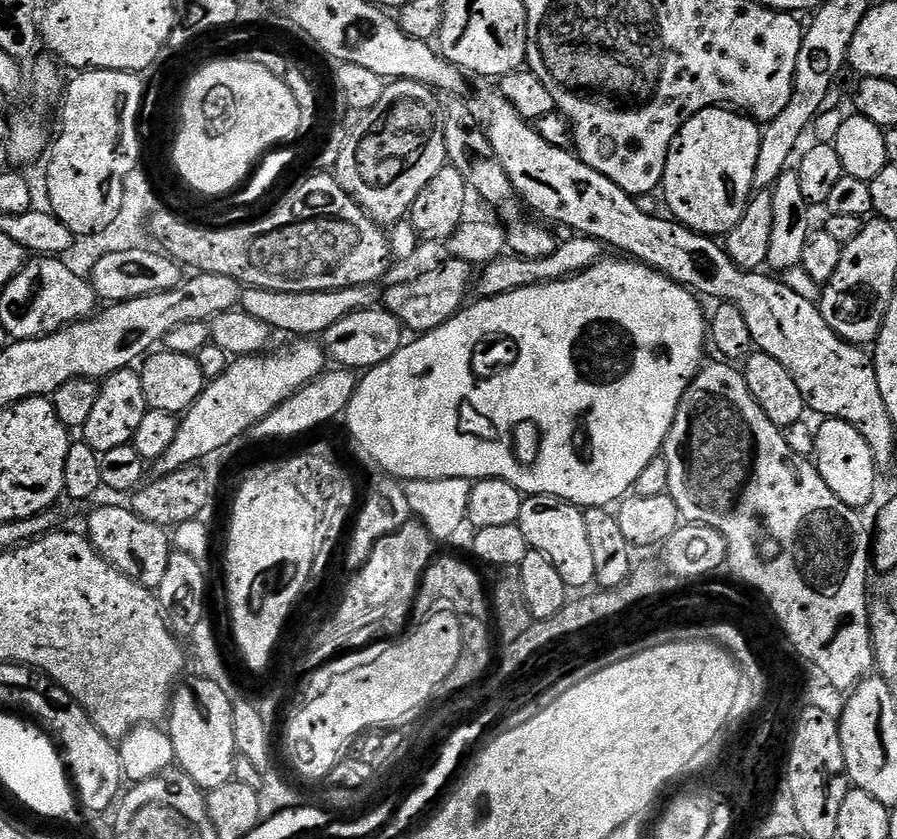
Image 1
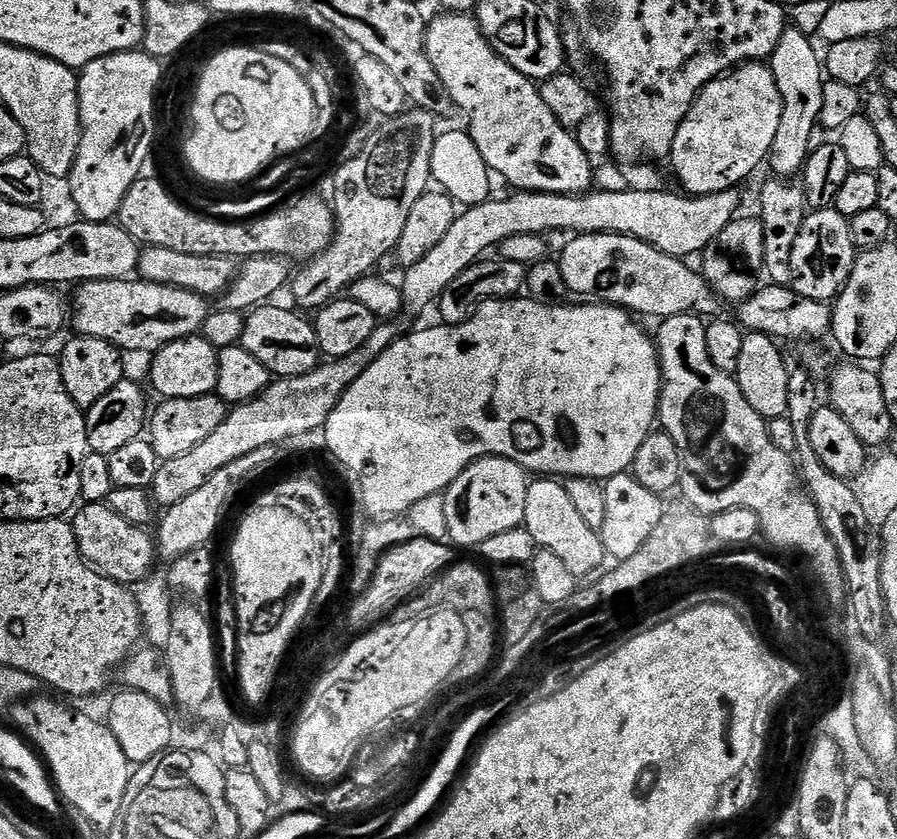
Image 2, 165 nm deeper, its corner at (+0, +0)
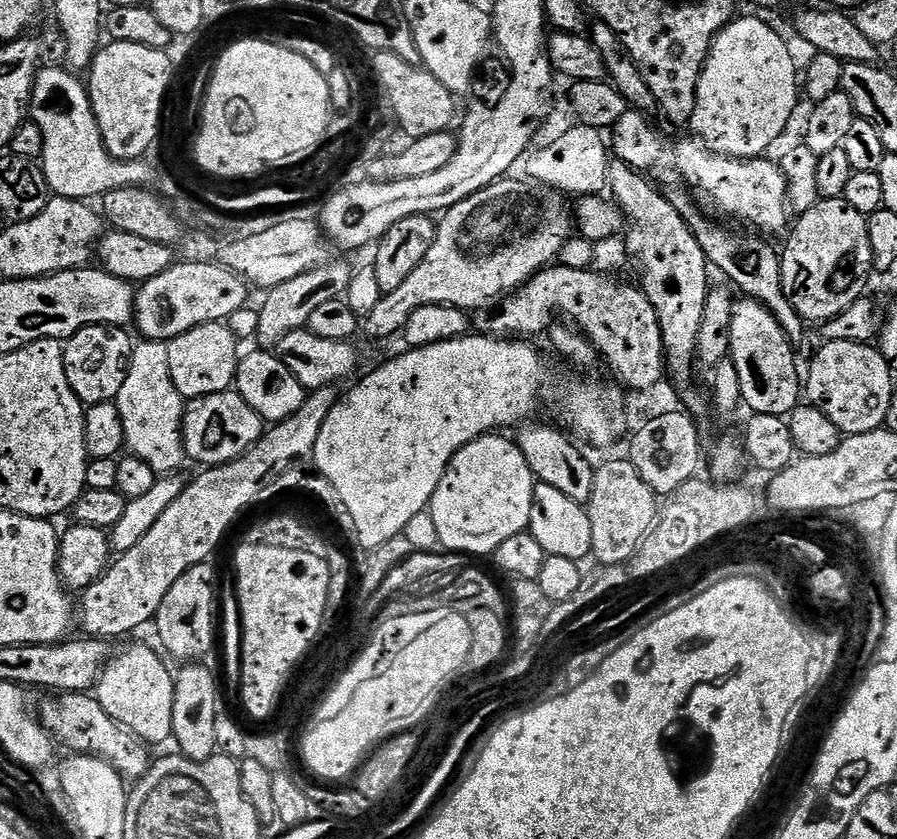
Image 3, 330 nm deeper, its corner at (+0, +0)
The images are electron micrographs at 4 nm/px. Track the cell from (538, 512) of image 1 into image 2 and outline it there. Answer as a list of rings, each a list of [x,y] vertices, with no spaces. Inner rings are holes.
[[[536,478],[529,483],[523,527],[534,538],[537,549],[554,554],[570,570],[570,574],[578,578],[584,578],[591,572],[599,573],[605,567],[606,553],[599,531],[586,526],[586,521],[578,515],[574,502],[570,502],[570,494],[566,494],[559,479]]]

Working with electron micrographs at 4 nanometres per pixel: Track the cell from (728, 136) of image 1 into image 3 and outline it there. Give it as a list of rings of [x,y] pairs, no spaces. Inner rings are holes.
[[[741,15],[739,18],[733,18],[726,27],[719,32],[719,34],[716,35],[714,38],[714,42],[710,46],[710,50],[708,51],[708,57],[706,58],[706,62],[704,63],[704,69],[702,70],[702,74],[698,78],[698,94],[696,95],[696,101],[694,102],[694,114],[692,115],[692,123],[690,125],[690,131],[691,135],[695,137],[695,139],[698,139],[703,142],[707,146],[709,150],[712,152],[717,152],[718,154],[722,154],[723,156],[733,156],[735,160],[755,160],[757,158],[763,157],[765,155],[764,152],[767,150],[768,147],[771,146],[772,143],[775,142],[776,139],[779,138],[780,135],[783,134],[784,131],[788,128],[788,123],[792,120],[792,115],[796,112],[796,103],[799,102],[799,100],[802,100],[802,80],[801,77],[798,75],[798,68],[796,72],[796,60],[794,57],[792,57],[792,52],[790,49],[788,49],[788,44],[786,41],[783,40],[782,37],[779,36],[778,33],[775,32],[774,29],[771,28],[770,25],[767,24],[764,20],[759,20],[756,16],[744,16]]]

